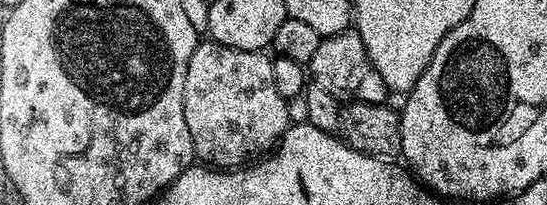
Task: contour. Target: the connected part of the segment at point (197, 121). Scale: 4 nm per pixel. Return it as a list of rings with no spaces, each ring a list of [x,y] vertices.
[[[213,42],[199,43],[198,49],[192,54],[188,62],[188,74],[184,78],[184,122],[188,122],[188,134],[192,134],[192,146],[194,147],[195,157],[203,165],[209,166],[214,170],[233,170],[249,165],[259,158],[265,157],[282,139],[286,129],[290,127],[292,121],[290,118],[290,106],[287,100],[280,98],[276,91],[276,86],[272,82],[272,66],[274,60],[266,57],[265,51],[249,52],[248,50],[236,50],[235,48],[225,48],[222,44]]]

